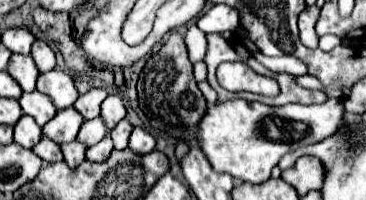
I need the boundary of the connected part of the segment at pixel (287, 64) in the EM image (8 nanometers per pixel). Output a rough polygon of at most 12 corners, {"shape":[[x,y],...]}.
{"shape":[[255,55],[269,71],[305,75],[307,67],[294,55]]}

